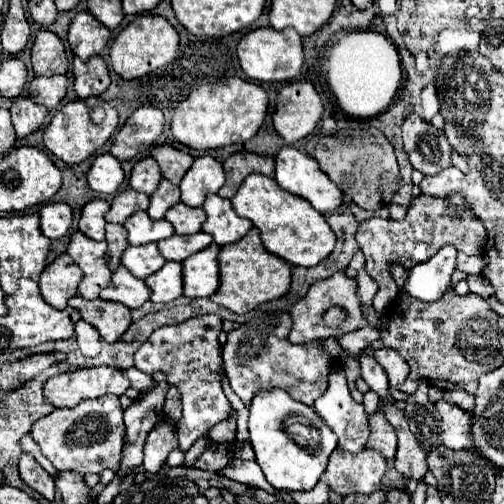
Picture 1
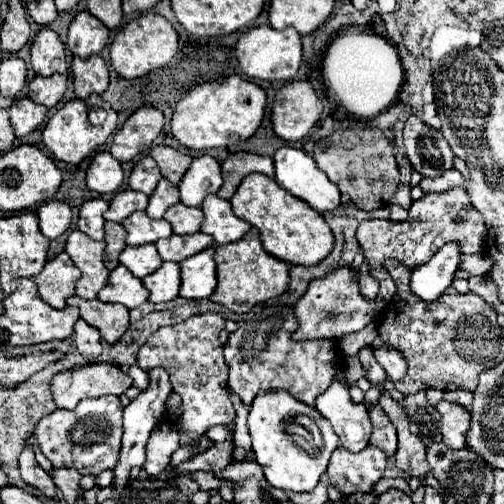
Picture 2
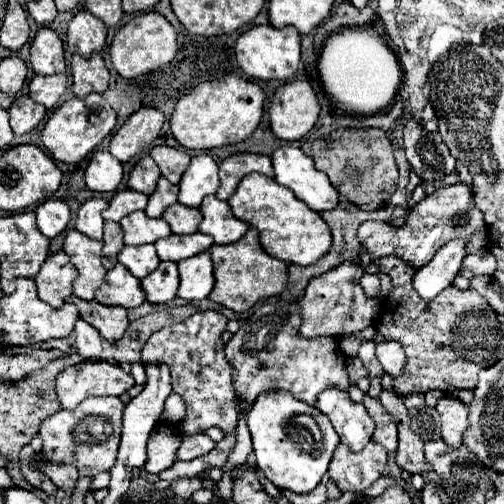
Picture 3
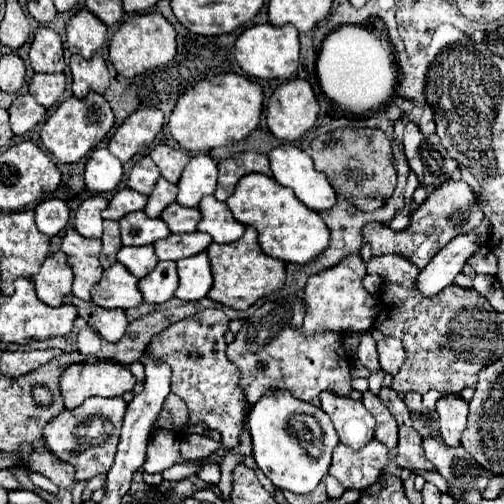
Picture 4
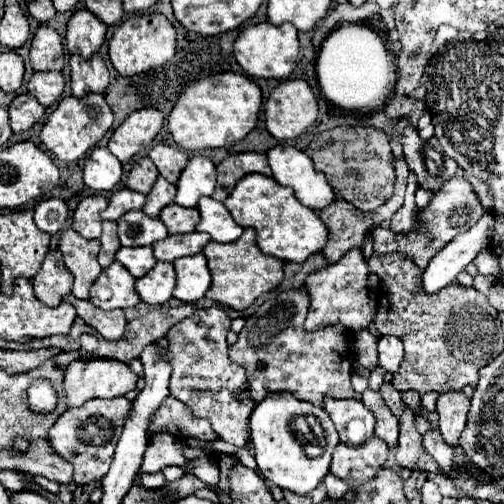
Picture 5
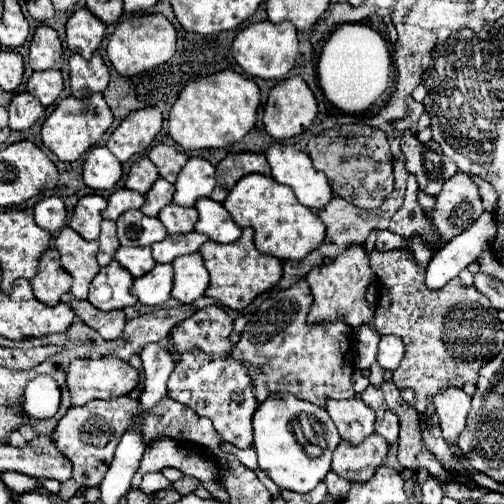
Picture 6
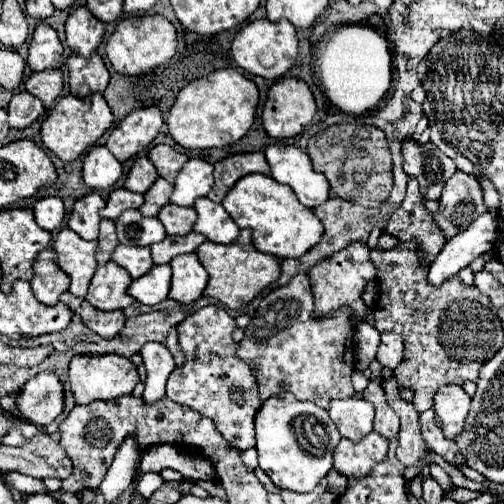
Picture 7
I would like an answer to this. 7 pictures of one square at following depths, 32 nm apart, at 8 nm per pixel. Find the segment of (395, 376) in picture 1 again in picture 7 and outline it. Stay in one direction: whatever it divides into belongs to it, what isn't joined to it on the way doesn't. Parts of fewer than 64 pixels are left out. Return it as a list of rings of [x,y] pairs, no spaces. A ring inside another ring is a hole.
[[[386,332],[386,334],[382,334],[382,342],[380,342],[380,348],[378,348],[376,360],[384,368],[394,370],[402,360],[402,352],[404,352],[402,338],[398,334],[394,334],[394,332]]]

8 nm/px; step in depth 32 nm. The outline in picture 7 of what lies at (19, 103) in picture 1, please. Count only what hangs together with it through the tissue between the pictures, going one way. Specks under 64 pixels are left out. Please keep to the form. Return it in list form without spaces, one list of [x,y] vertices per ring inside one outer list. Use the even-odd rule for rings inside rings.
[[[18,92],[12,96],[8,106],[8,124],[12,128],[26,128],[44,114],[44,106],[36,96]]]

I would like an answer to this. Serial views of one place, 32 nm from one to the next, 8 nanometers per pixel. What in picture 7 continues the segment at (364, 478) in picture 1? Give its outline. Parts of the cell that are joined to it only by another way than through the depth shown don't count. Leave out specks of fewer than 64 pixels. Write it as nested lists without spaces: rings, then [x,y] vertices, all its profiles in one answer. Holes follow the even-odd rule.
[[[370,432],[360,442],[342,438],[336,446],[334,468],[338,468],[346,478],[368,476],[374,464],[382,462],[388,452],[388,440],[378,432]]]

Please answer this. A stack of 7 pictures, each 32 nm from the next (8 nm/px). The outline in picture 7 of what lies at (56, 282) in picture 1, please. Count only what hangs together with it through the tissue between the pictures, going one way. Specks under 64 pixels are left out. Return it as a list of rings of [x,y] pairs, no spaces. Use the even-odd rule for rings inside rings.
[[[50,248],[42,250],[34,260],[34,278],[30,280],[34,296],[48,306],[54,306],[60,294],[68,290],[68,276],[60,272],[54,258],[56,254]]]

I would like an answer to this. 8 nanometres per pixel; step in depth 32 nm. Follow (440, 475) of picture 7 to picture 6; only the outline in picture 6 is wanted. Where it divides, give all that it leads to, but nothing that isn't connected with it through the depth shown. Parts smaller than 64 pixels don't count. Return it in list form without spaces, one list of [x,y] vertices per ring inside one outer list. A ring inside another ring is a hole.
[[[382,382],[382,392],[386,398],[386,404],[392,408],[392,412],[400,418],[400,438],[398,438],[398,462],[404,468],[428,468],[428,472],[432,476],[436,476],[442,482],[448,482],[450,476],[448,472],[444,472],[444,468],[440,466],[440,462],[436,458],[432,458],[432,454],[428,452],[428,448],[424,446],[422,434],[420,434],[420,414],[416,412],[414,406],[406,404],[400,396],[400,390],[396,388],[396,384],[390,382]]]

